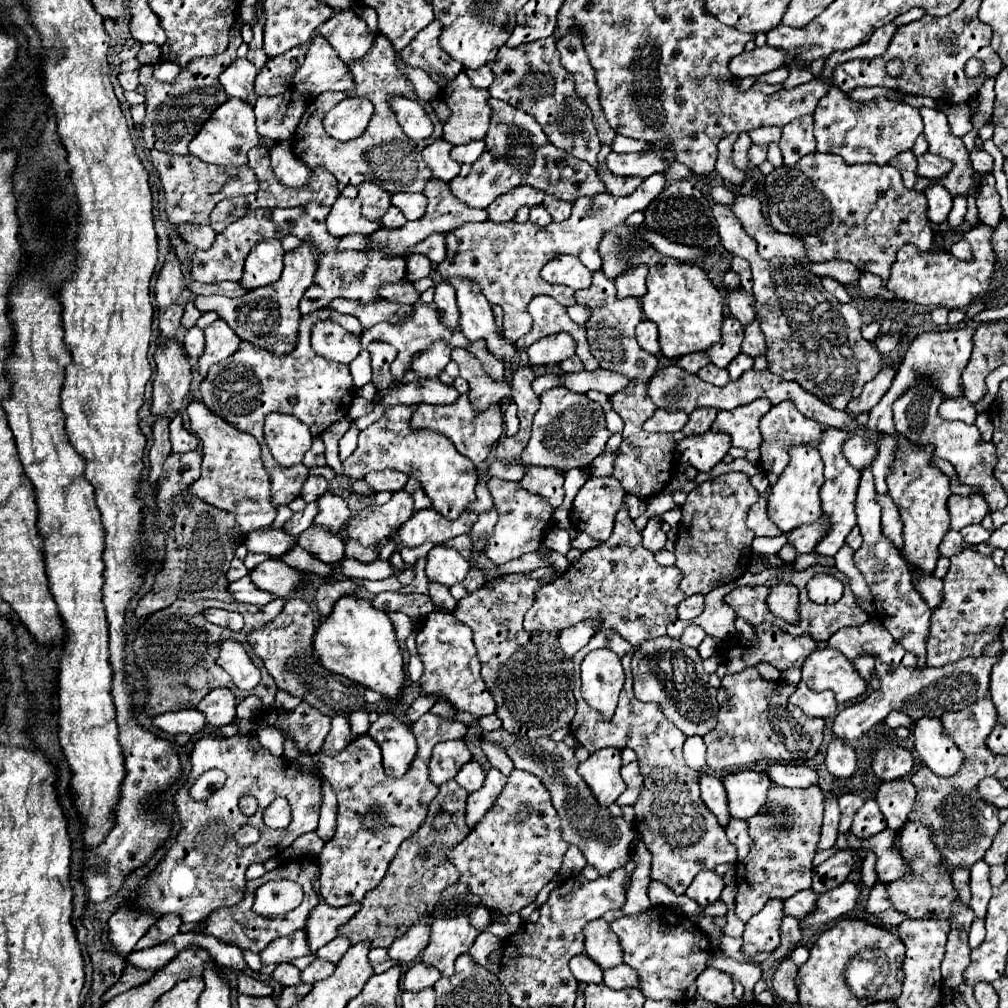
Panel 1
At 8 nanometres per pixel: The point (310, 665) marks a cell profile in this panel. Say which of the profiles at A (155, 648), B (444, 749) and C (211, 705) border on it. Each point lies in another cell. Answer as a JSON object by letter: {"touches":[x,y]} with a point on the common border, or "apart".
{"A":{"touches":[254,651]},"B":"apart","C":"apart"}

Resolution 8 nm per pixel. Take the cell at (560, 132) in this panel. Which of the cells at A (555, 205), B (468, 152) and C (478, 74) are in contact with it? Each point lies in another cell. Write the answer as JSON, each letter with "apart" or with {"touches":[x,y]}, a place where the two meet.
{"A":"apart","B":"apart","C":{"touches":[493,75]}}

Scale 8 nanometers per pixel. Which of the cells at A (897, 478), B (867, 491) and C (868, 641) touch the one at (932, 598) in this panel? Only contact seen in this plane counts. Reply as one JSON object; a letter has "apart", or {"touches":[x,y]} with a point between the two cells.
{"A":{"touches":[920,573]},"B":{"touches":[919,592]},"C":"apart"}

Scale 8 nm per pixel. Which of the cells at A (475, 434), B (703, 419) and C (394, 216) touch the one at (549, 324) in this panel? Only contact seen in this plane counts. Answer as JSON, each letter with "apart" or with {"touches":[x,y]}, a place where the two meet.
{"A":"apart","B":"apart","C":"apart"}

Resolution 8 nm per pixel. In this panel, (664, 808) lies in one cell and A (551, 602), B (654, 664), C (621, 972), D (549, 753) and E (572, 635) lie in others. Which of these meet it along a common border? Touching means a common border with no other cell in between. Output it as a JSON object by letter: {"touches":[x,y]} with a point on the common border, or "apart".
{"A":{"touches":[619,635]},"B":{"touches":[651,701]},"C":"apart","D":{"touches":[634,828]},"E":{"touches":[586,643]}}

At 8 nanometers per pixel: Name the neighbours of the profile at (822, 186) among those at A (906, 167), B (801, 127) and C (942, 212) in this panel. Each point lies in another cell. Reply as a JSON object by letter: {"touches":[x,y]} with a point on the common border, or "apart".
{"A":{"touches":[901,177]},"B":{"touches":[799,159]},"C":{"touches":[926,207]}}

